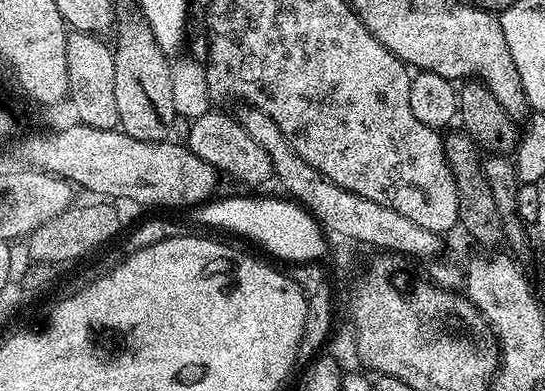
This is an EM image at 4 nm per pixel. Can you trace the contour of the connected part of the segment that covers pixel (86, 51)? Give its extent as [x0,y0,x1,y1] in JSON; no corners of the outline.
[65,33,118,129]

